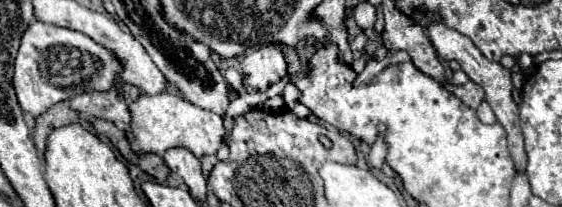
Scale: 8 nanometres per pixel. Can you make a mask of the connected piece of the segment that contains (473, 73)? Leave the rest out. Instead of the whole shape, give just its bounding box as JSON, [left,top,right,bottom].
[427,23,527,173]

